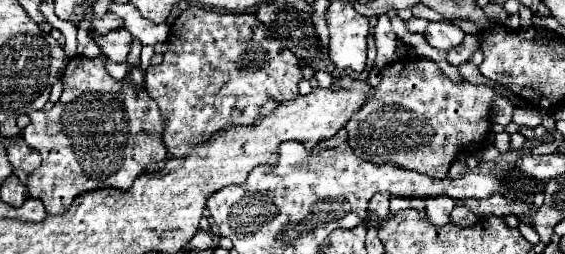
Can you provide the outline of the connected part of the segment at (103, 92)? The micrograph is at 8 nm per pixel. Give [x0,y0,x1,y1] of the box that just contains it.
[21,56,167,214]

